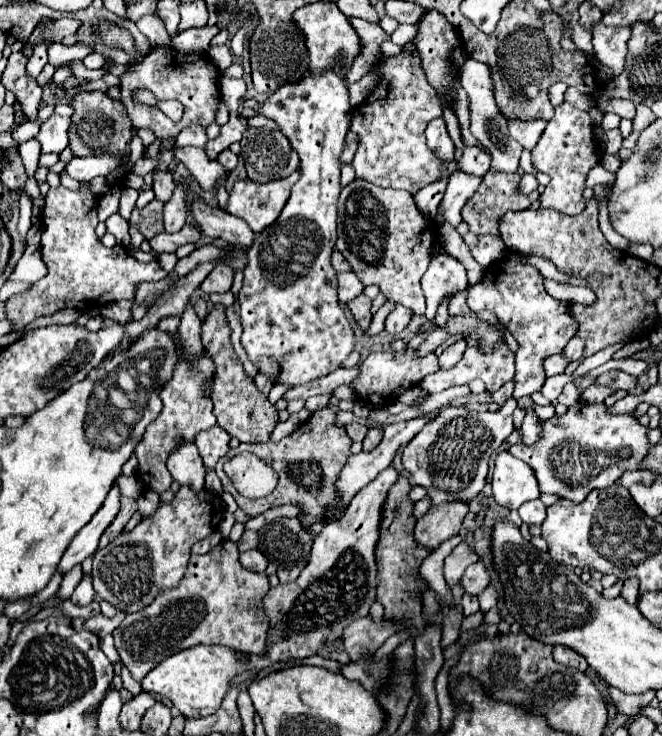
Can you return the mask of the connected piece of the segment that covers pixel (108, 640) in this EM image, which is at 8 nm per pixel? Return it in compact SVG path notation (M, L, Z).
M111 634L100 638L100 648L106 654L112 664L120 660L120 656L114 645L114 638Z

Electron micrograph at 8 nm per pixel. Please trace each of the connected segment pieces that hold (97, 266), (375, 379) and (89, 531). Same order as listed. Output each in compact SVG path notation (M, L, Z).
M82 182L80 190L68 190L64 186L48 190L46 206L42 212L42 258L48 266L48 274L28 292L8 300L6 316L16 322L16 330L22 330L38 316L54 314L62 308L90 308L122 299L134 300L138 284L166 278L166 272L156 260L142 264L134 260L132 254L122 246L102 246L94 234L98 224L96 208L98 196L90 190L88 182Z
M418 334L410 340L406 352L374 352L370 354L364 362L362 362L362 370L360 370L360 376L358 380L354 380L354 384L350 384L358 398L372 404L372 406L390 406L398 394L402 394L404 390L412 388L418 384L418 380L422 380L422 376L430 374L430 372L436 372L440 366L438 366L438 358L434 354L426 356L426 358L414 358L414 348L418 348L418 344L426 338L426 334Z
M114 482L108 496L106 496L106 500L104 500L104 504L100 506L100 510L94 514L94 518L70 542L68 550L64 552L64 556L58 564L60 572L66 574L72 566L80 564L86 556L96 552L102 532L112 524L118 510L120 510L120 490L118 490L118 482Z

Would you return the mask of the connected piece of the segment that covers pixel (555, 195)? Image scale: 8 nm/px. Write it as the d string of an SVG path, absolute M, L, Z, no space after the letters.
M568 102L556 106L554 118L548 122L542 138L532 148L532 164L536 170L550 174L552 182L546 186L542 194L542 206L554 208L564 214L580 214L586 206L582 196L586 188L588 172L600 162L600 144L594 138L594 126L588 112L582 112Z

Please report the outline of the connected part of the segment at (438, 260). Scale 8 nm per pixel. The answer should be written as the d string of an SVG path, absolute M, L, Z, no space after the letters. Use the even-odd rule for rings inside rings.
M446 250L434 252L434 260L430 262L430 268L422 276L422 290L428 300L428 308L426 308L428 322L434 320L436 310L446 296L458 294L466 286L468 286L468 278L464 266L456 258L452 258Z

